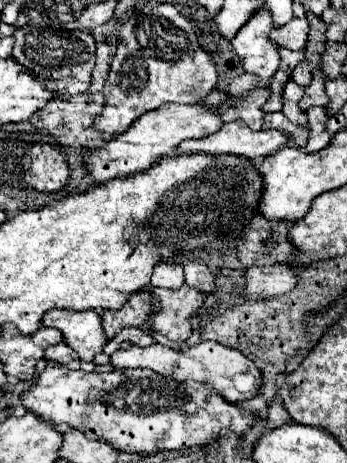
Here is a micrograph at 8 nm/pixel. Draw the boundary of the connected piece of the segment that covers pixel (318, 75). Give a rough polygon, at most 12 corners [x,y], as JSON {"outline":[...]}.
{"outline":[[322,70],[314,72],[314,80],[298,102],[302,110],[310,106],[326,106]]}

